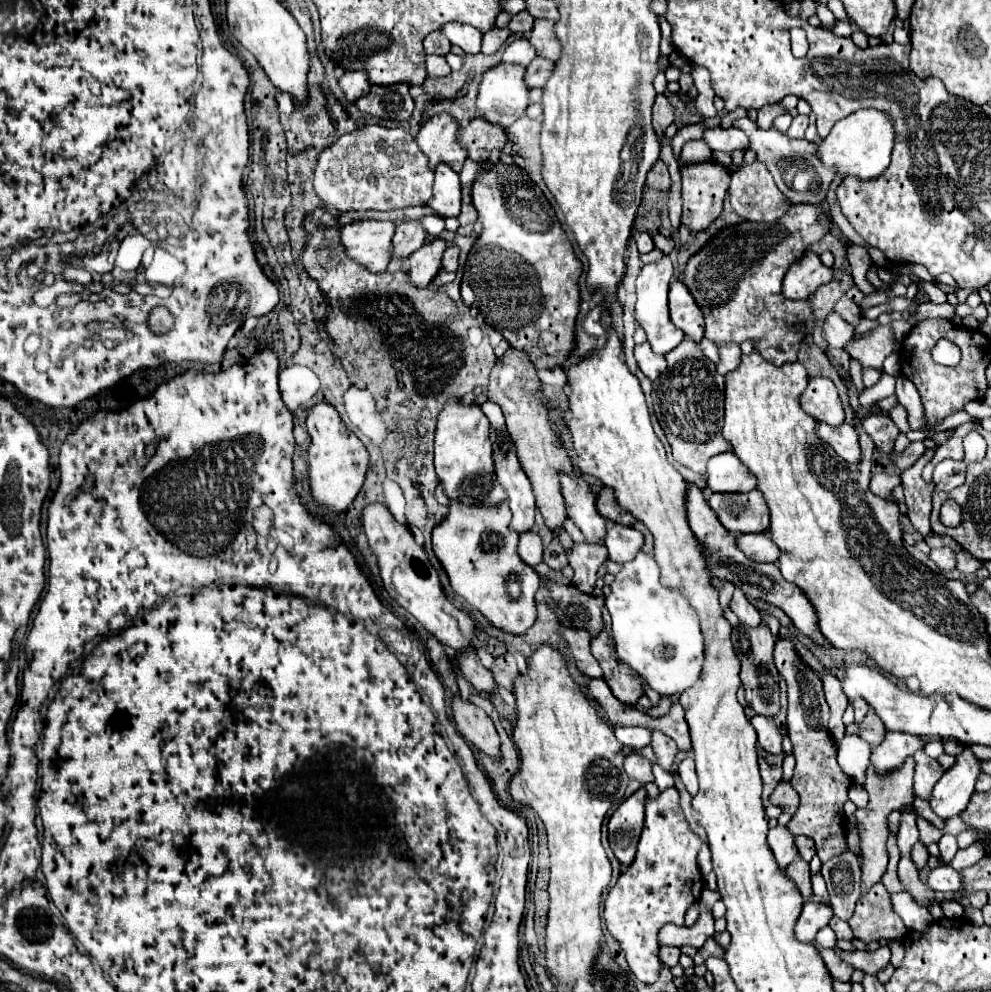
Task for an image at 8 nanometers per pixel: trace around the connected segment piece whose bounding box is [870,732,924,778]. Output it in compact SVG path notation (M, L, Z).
M886 732L880 746L876 746L870 754L870 764L874 766L878 776L888 776L896 768L904 764L908 756L912 756L916 750L924 746L924 740L920 736L904 734L904 732Z

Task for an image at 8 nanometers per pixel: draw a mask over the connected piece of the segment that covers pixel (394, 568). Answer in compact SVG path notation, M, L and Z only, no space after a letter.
M372 502L362 510L362 528L366 532L368 546L378 560L380 578L386 592L444 646L456 652L474 646L474 620L448 602L440 584L438 570L428 560L424 546L416 542L414 534L404 524L400 524L380 502Z

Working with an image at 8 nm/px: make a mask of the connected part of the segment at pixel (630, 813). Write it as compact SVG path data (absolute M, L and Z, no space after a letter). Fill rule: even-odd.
M640 788L616 808L608 822L610 848L624 866L630 866L636 856L638 838L644 824L644 802L646 790Z

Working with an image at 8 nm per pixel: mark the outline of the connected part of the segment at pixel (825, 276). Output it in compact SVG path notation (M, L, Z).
M804 254L796 264L790 266L784 276L782 292L790 300L808 298L818 286L832 280L832 268L824 266L816 254Z

